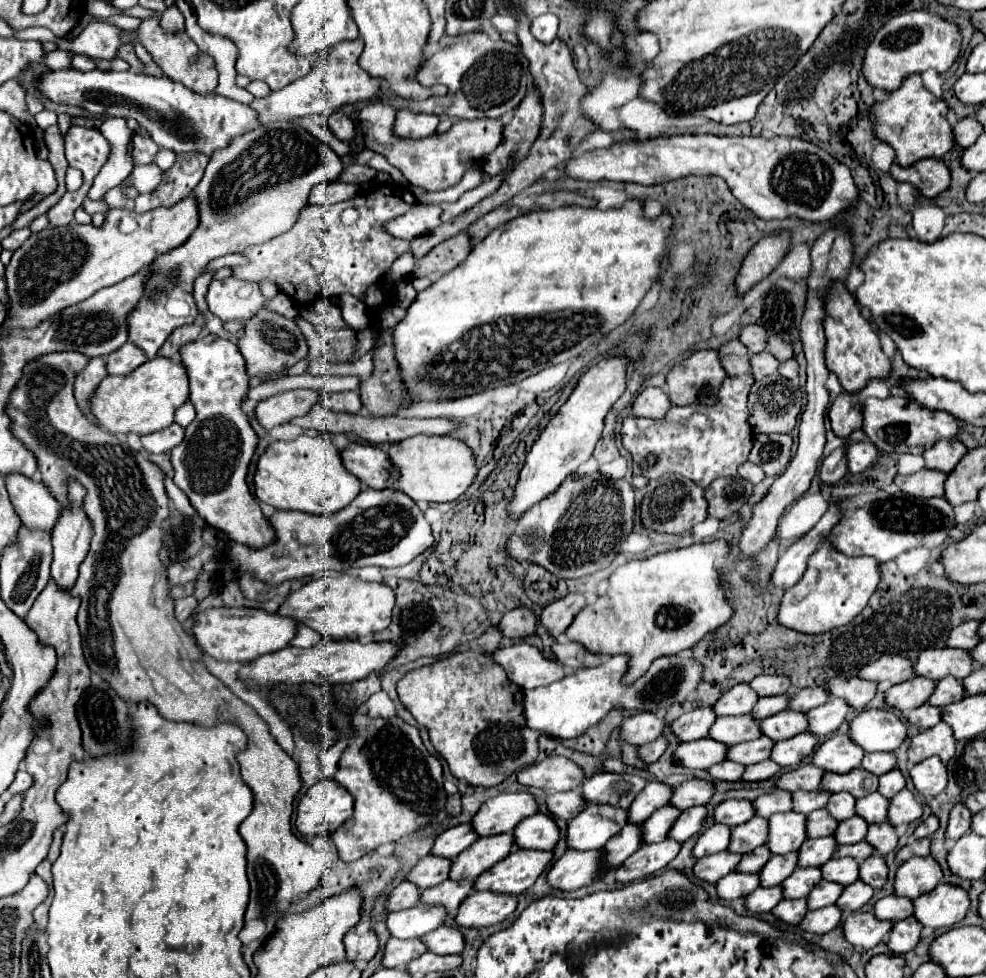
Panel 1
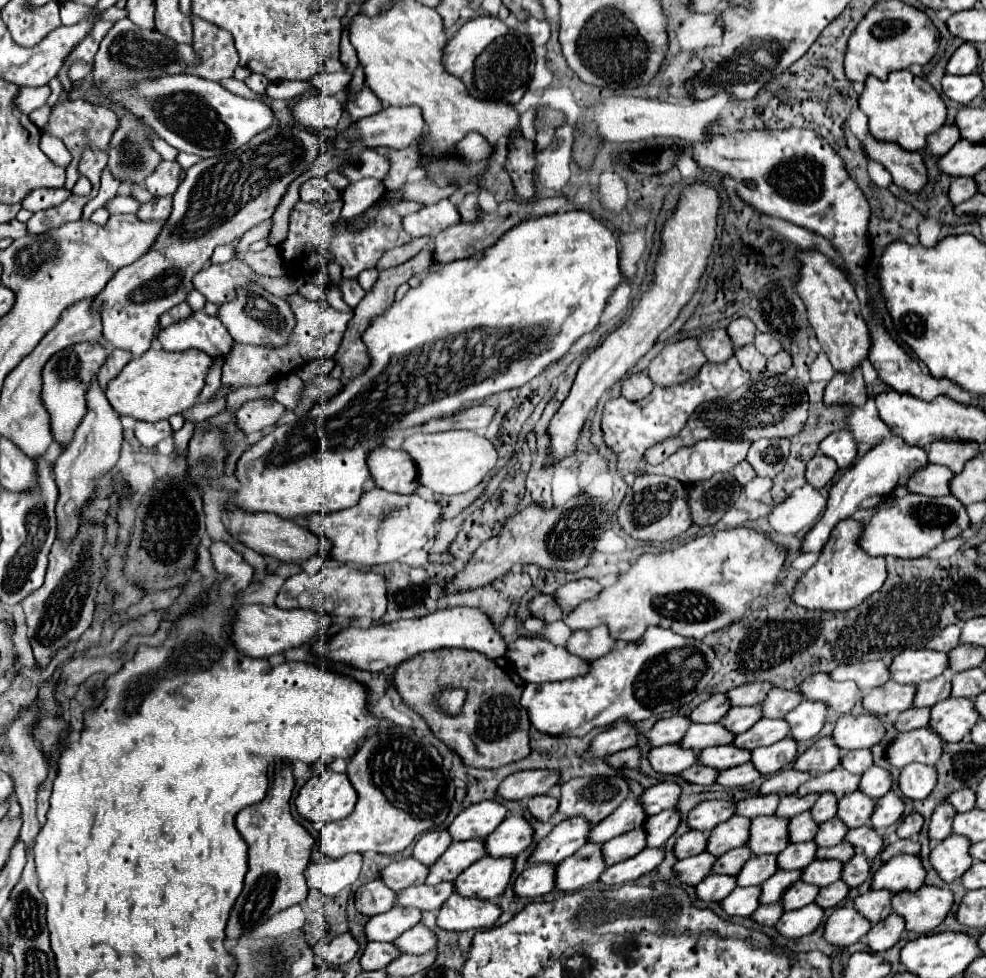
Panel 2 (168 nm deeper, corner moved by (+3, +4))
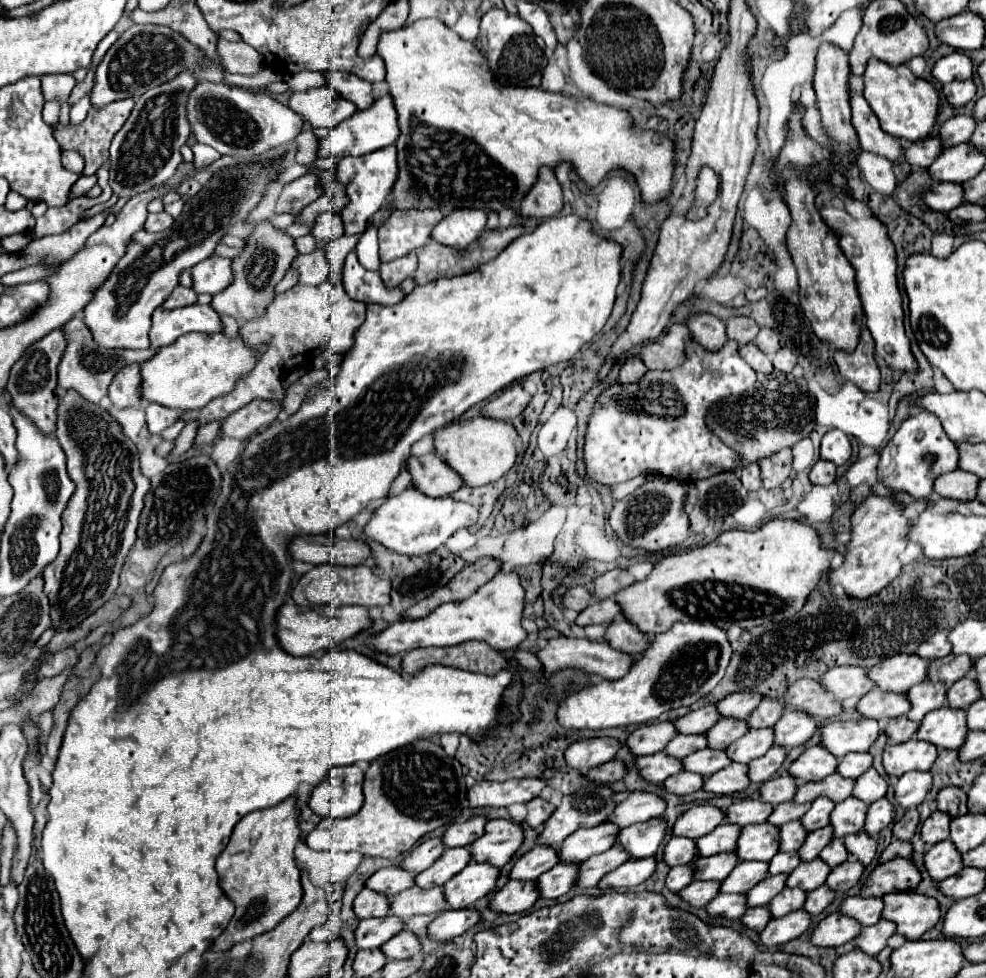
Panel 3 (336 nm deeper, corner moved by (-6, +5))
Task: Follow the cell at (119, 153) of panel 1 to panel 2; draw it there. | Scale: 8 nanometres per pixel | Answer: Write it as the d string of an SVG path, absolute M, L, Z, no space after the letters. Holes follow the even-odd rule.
M105 168L105 170L103 170L103 178L101 178L99 194L97 194L95 198L89 200L89 202L84 206L82 218L90 219L93 212L104 207L106 202L117 194L117 188L119 188L119 180L113 180L113 176L109 174L109 170Z

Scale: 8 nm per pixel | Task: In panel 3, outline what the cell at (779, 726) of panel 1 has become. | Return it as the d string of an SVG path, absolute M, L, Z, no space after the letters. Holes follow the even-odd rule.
M750 729L742 739L734 741L726 753L732 761L750 763L756 757L762 757L774 745L774 731L770 729Z

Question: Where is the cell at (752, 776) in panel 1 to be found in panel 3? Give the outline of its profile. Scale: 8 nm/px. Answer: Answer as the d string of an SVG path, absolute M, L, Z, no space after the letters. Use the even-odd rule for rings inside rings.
M730 763L730 767L716 771L704 783L704 789L714 795L730 795L736 791L744 791L750 785L748 765L744 763Z

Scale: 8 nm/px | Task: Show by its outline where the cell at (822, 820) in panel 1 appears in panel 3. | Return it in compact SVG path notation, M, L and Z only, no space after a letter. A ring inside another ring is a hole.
M790 821L780 827L780 851L798 851L806 841L806 829L802 821Z

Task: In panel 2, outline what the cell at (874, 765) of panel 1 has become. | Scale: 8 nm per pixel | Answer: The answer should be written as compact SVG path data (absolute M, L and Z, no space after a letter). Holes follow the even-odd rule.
M857 750L857 752L845 752L841 756L841 766L845 766L853 774L863 774L867 768L873 766L871 750Z

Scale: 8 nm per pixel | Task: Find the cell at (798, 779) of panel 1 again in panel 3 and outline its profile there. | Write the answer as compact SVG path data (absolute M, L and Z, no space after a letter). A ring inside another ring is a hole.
M780 775L776 779L770 779L760 787L760 799L772 805L790 801L794 799L794 795L796 795L796 779L790 775Z

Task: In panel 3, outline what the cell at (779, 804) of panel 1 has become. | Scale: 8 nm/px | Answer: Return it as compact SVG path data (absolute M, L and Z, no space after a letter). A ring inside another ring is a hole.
M744 799L744 801L736 801L726 809L726 821L728 823L738 823L738 825L750 825L750 823L764 823L770 813L772 813L772 805L764 803L764 801L756 801L756 799Z

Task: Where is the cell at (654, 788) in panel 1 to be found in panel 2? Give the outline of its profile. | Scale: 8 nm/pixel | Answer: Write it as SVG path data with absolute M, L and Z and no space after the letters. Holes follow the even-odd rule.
M629 798L617 808L617 812L613 812L605 820L601 820L601 824L591 828L589 842L603 844L603 842L607 842L611 838L621 836L623 832L639 828L645 818L647 816L645 816L645 812L641 808L641 802L637 798Z

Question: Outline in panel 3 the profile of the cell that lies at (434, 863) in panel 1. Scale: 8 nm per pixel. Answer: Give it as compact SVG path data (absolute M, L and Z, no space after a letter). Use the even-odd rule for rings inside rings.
M392 865L392 867L376 871L366 881L366 887L374 889L374 891L382 891L388 897L394 897L400 891L404 891L408 887L414 887L416 885L416 875L418 875L416 871L408 871L408 869L402 869L398 865Z

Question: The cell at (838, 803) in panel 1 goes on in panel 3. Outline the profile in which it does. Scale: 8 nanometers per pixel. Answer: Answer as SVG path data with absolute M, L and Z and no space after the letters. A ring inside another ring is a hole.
M818 797L808 809L808 813L802 817L802 825L806 827L806 831L816 831L820 827L826 827L830 823L832 809L834 809L834 803L830 799Z

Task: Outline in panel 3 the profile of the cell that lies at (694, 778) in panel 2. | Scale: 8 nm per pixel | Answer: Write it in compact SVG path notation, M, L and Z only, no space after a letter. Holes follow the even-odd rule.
M680 771L672 777L668 777L664 781L664 787L666 787L666 791L670 791L674 795L688 795L688 793L694 793L694 791L704 787L704 777L698 773Z

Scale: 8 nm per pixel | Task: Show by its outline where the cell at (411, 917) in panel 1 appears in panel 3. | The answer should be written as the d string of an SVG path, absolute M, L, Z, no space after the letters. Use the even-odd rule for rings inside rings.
M396 915L386 917L370 917L366 921L360 921L356 929L356 945L358 949L374 949L382 947L388 939L398 935L406 927L404 919Z

